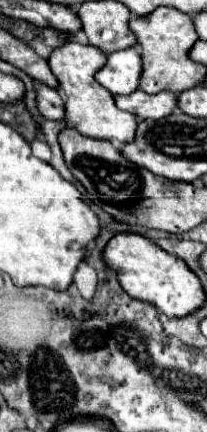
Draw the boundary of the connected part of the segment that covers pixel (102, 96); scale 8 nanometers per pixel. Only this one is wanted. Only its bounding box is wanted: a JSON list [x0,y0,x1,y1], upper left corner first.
[47,39,137,143]

